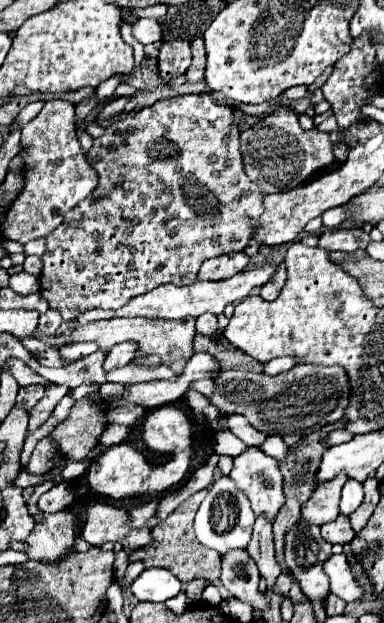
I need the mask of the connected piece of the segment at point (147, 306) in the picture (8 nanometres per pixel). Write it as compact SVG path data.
M263 265L251 271L241 271L237 275L233 275L231 279L223 279L223 281L197 281L193 285L185 285L185 287L177 287L177 285L165 285L165 287L157 287L145 295L139 295L137 299L131 299L125 307L117 309L117 311L105 311L105 309L91 309L85 311L77 317L79 325L87 325L93 321L101 321L101 319L113 319L113 317L151 317L151 319L183 319L183 317L199 317L203 313L213 313L213 315L221 315L223 309L235 301L245 299L255 287L265 285L277 271L277 265Z

